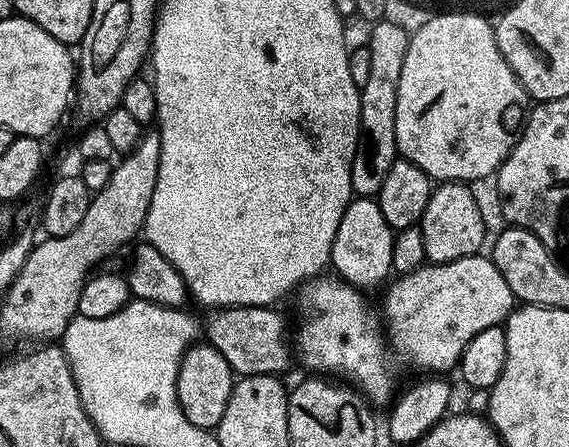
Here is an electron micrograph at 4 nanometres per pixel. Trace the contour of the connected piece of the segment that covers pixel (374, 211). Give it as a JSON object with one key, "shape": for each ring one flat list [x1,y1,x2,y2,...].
{"shape":[[355,197,347,205,345,215,341,215,341,227,337,227,337,235,331,248,330,268,336,269,339,272,336,274,342,280,360,291,368,291,367,289,373,288,374,285,382,286,393,273,391,260,394,242,395,233,391,225,385,223,385,215,381,215,378,200]]}

